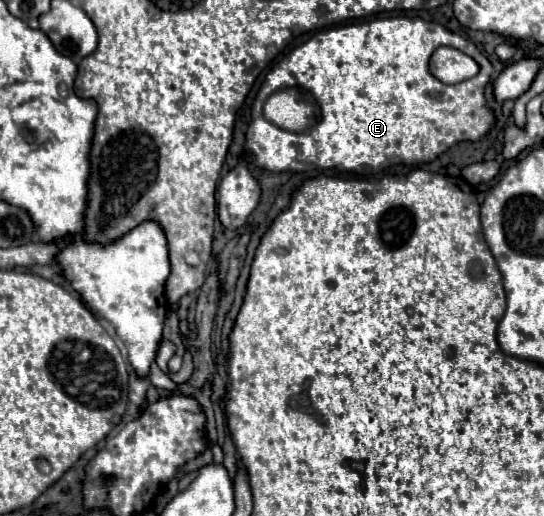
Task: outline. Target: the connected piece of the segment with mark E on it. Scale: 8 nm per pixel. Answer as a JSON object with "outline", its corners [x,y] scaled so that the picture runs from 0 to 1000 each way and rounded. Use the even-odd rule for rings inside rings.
{"outline":[[[691,35],[665,47],[636,47],[618,50],[596,62],[585,62],[563,85],[548,89],[537,105],[529,105],[482,163],[467,209],[463,209],[463,240],[452,260],[452,295],[460,295],[474,322],[504,333],[551,333],[574,326],[618,326],[636,333],[695,333],[724,318],[768,322],[801,310],[838,275],[879,275],[890,271],[897,252],[912,244],[908,213],[893,198],[893,167],[904,143],[901,116],[857,74],[838,62],[827,62],[805,43],[787,43],[776,35]],[[805,89],[831,89],[871,112],[882,128],[882,140],[864,155],[842,163],[816,163],[798,151],[787,136],[787,116]],[[529,171],[559,171],[574,174],[574,186],[588,209],[588,233],[574,240],[563,256],[540,260],[511,248],[482,225],[482,205],[496,178],[529,174]]]}

